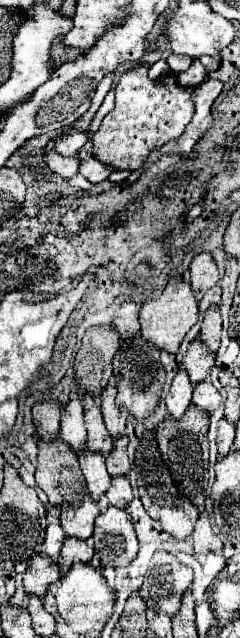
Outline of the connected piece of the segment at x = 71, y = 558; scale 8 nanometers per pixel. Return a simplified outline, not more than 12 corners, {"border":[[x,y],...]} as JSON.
{"border":[[65,538],[59,570],[65,576],[73,562],[89,564],[93,540]]}

